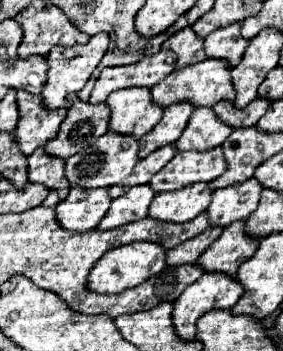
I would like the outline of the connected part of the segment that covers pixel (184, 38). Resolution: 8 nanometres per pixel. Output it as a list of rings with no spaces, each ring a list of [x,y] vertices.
[[[192,26],[182,28],[180,32],[172,34],[164,42],[164,48],[176,52],[176,56],[178,56],[176,68],[184,68],[188,64],[194,64],[194,62],[200,62],[200,60],[206,58],[206,54],[204,54],[204,40],[194,34]]]

